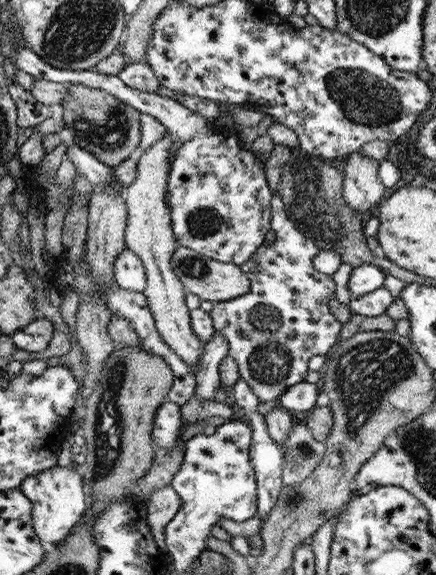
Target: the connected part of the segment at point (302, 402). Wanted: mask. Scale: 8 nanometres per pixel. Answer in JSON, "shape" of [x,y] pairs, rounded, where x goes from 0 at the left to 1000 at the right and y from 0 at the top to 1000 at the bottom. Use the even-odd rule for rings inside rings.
{"shape":[[[702,661],[665,670],[642,687],[638,704],[656,713],[709,715],[713,708],[732,704],[743,696],[736,668],[709,666]]]}

